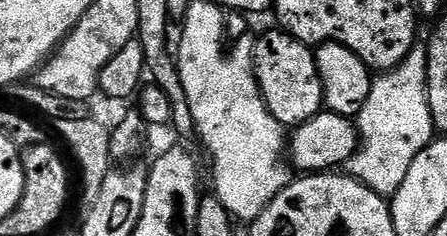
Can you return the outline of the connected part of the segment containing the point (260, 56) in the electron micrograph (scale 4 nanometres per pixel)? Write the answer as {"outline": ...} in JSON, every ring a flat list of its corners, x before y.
{"outline":[[274,27,255,41,255,78,263,101,269,107,273,119,284,127,303,125,313,119,324,108,323,88,317,75,315,49,296,39,282,28]]}

